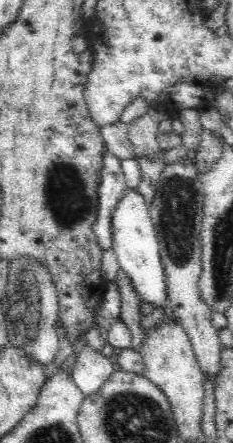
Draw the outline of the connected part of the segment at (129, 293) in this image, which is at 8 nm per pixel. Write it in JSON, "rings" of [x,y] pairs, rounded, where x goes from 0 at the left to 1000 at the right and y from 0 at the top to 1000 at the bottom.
{"rings":[[[524,605],[502,612],[494,646],[502,646],[519,673],[515,722],[541,729],[541,736],[558,743],[567,786],[597,792],[605,770],[622,765],[622,749],[614,749],[597,731],[609,716],[597,704],[597,684],[605,684],[601,670],[588,668],[571,641],[558,639],[558,632],[541,625],[541,616],[524,612]]]}

